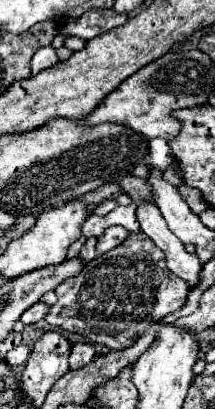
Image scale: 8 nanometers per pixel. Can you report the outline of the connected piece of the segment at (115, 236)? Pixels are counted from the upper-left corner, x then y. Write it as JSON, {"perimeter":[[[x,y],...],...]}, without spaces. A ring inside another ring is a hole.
{"perimeter":[[[112,226],[110,230],[104,230],[104,234],[98,238],[96,250],[98,250],[100,254],[104,254],[104,252],[120,246],[120,244],[128,238],[128,234],[130,234],[130,232],[128,232],[126,228],[122,228],[122,226]]]}

